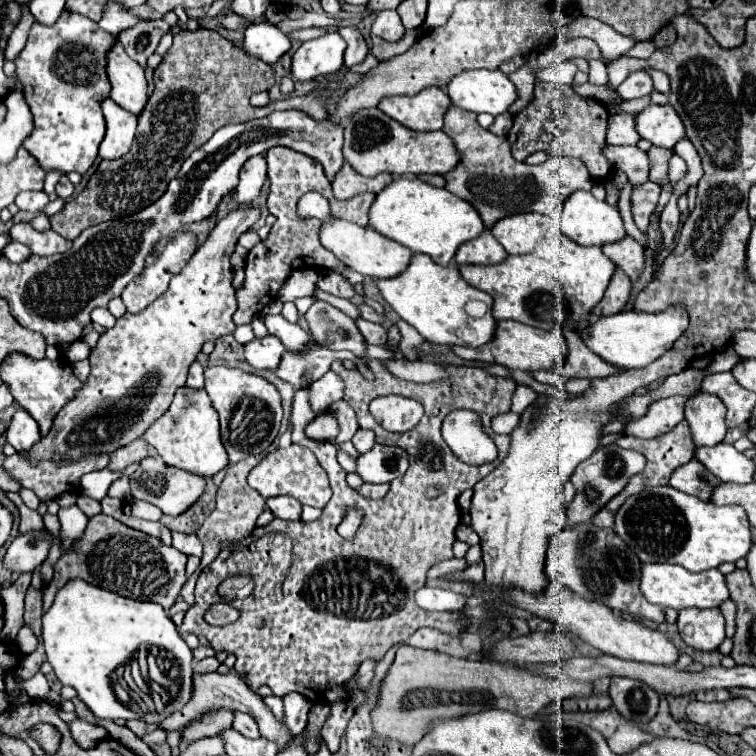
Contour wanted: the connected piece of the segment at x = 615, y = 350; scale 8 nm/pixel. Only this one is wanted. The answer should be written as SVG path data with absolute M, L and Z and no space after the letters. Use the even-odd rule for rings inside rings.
M673 304L663 312L639 312L625 310L615 316L605 316L595 320L595 324L583 330L583 342L605 362L621 368L645 368L647 364L661 358L675 340L685 334L689 326L689 314L683 304Z

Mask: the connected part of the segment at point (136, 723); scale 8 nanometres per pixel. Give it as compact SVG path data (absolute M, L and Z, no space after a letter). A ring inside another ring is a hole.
M129 720L129 722L125 722L125 726L135 734L135 736L145 736L145 734L149 734L149 732L153 732L155 728L157 728L157 724L147 724L147 722L143 722L143 720Z

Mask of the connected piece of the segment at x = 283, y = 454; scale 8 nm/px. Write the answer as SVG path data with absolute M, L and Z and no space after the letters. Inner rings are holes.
M291 444L289 448L279 448L271 454L267 454L249 474L249 484L263 496L263 498L271 498L271 496L293 496L295 500L299 500L301 504L313 506L313 508L325 508L325 504L331 500L331 488L329 488L329 478L325 474L325 470L319 466L319 462L315 460L315 456L299 446L299 444Z

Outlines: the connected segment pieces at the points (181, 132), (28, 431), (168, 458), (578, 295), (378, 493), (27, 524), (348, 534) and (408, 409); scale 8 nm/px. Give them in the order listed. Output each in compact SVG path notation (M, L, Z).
M181 30L173 36L173 46L163 56L163 62L155 68L155 90L139 116L137 136L131 152L119 160L103 160L97 172L89 178L85 190L67 202L61 212L49 218L51 228L69 240L75 240L93 224L131 216L133 212L147 208L153 204L153 200L159 200L165 194L169 180L177 176L183 160L189 158L195 148L205 144L205 140L209 140L225 124L265 118L275 110L299 110L311 116L315 122L327 118L325 98L337 84L331 84L327 92L291 96L287 100L271 102L265 108L253 108L249 98L257 92L269 90L273 80L275 72L269 64L235 48L215 30Z
M17 410L9 430L7 430L7 442L17 450L17 452L27 452L41 440L41 432L37 422L29 416L25 410Z
M187 386L179 388L169 410L157 422L151 424L143 438L149 446L157 450L165 464L177 466L199 476L215 476L229 464L225 446L219 438L217 412L205 390L191 390Z
M559 234L557 238L553 240L543 240L537 244L535 252L531 254L525 254L525 256L507 256L503 264L493 264L493 266L459 266L461 270L461 276L475 288L487 292L491 298L493 298L493 316L495 320L515 320L515 322L521 322L521 324L529 324L529 326L535 326L535 328L543 328L543 330L561 330L563 326L567 330L577 330L577 326L591 314L591 310L595 308L597 302L601 302L603 294L605 294L605 288L609 286L609 280L615 272L615 264L611 260L607 260L607 256L601 252L601 248L585 248L585 246L579 246L579 244L573 244L573 240L569 240L565 234Z
M363 484L359 494L365 498L383 498L389 492L389 484Z
M9 492L7 496L15 502L15 506L17 506L19 512L21 512L21 524L19 524L19 532L21 532L21 534L25 534L25 532L41 532L41 528L45 528L41 516L37 514L37 510L27 508L27 506L23 504L23 500L21 500L19 494Z
M357 510L357 516L345 516L345 518L343 518L337 531L345 539L353 538L357 532L357 528L359 528L359 522L361 522L361 514L359 514L359 510Z
M383 396L373 402L375 420L389 432L409 432L423 416L423 406L409 398Z

